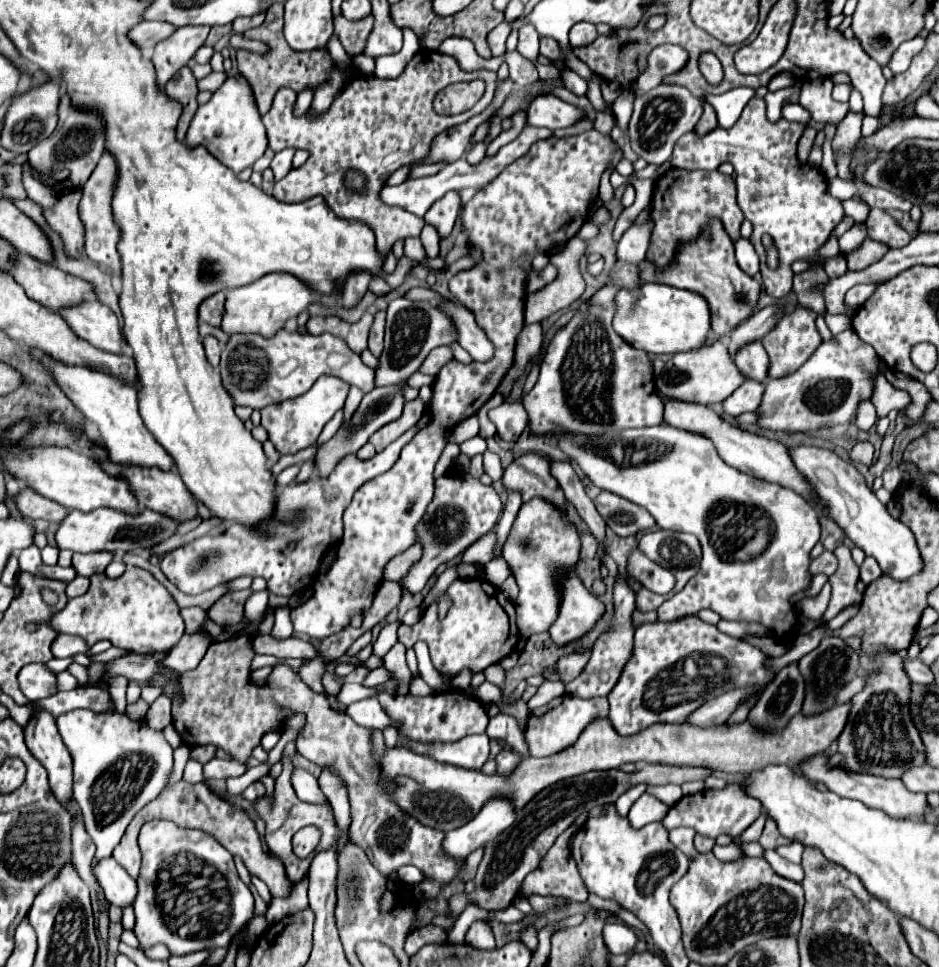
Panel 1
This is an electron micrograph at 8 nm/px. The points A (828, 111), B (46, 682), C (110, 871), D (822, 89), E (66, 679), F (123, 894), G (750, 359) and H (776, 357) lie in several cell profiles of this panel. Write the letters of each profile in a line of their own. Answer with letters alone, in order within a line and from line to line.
A D
B
C F
E
G
H

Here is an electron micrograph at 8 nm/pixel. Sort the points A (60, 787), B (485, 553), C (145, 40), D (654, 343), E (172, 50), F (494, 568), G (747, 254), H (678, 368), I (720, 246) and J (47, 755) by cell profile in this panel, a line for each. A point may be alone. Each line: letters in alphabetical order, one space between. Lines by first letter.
A J
B
C
D
E
F
G
H
I

